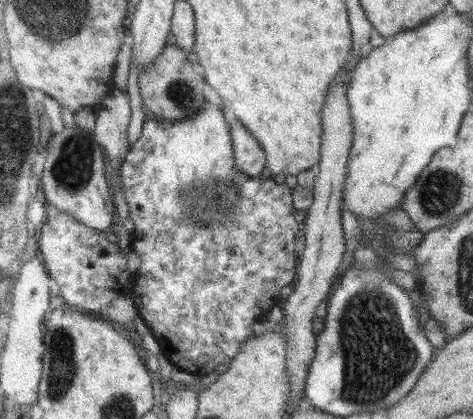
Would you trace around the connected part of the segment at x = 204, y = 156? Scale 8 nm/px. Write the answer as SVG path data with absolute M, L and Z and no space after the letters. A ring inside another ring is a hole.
M208 101L201 106L201 111L198 111L197 115L189 116L189 119L181 119L179 123L167 123L167 121L148 115L143 123L141 137L129 148L122 162L120 168L121 181L123 181L122 190L129 206L129 219L135 225L135 229L131 231L130 249L141 256L141 265L136 271L136 284L131 289L134 295L132 298L138 309L137 314L149 327L175 369L181 369L187 373L199 373L199 371L211 373L217 365L221 365L221 361L215 361L215 351L217 351L217 359L223 359L223 361L233 359L240 350L240 343L253 335L251 328L253 322L266 319L267 313L282 300L281 288L293 284L297 278L298 259L295 254L295 233L299 231L301 225L295 220L296 209L293 208L292 190L286 184L276 183L274 177L259 176L251 179L245 173L239 173L233 155L229 127L227 127L221 111L215 107L215 104Z

